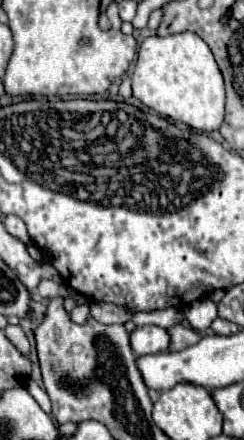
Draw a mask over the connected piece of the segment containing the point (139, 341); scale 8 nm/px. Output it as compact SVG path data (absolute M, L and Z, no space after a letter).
M147 325L147 327L137 327L131 333L131 347L133 353L139 355L149 355L149 353L161 353L167 351L171 345L171 337L163 327L157 325Z

